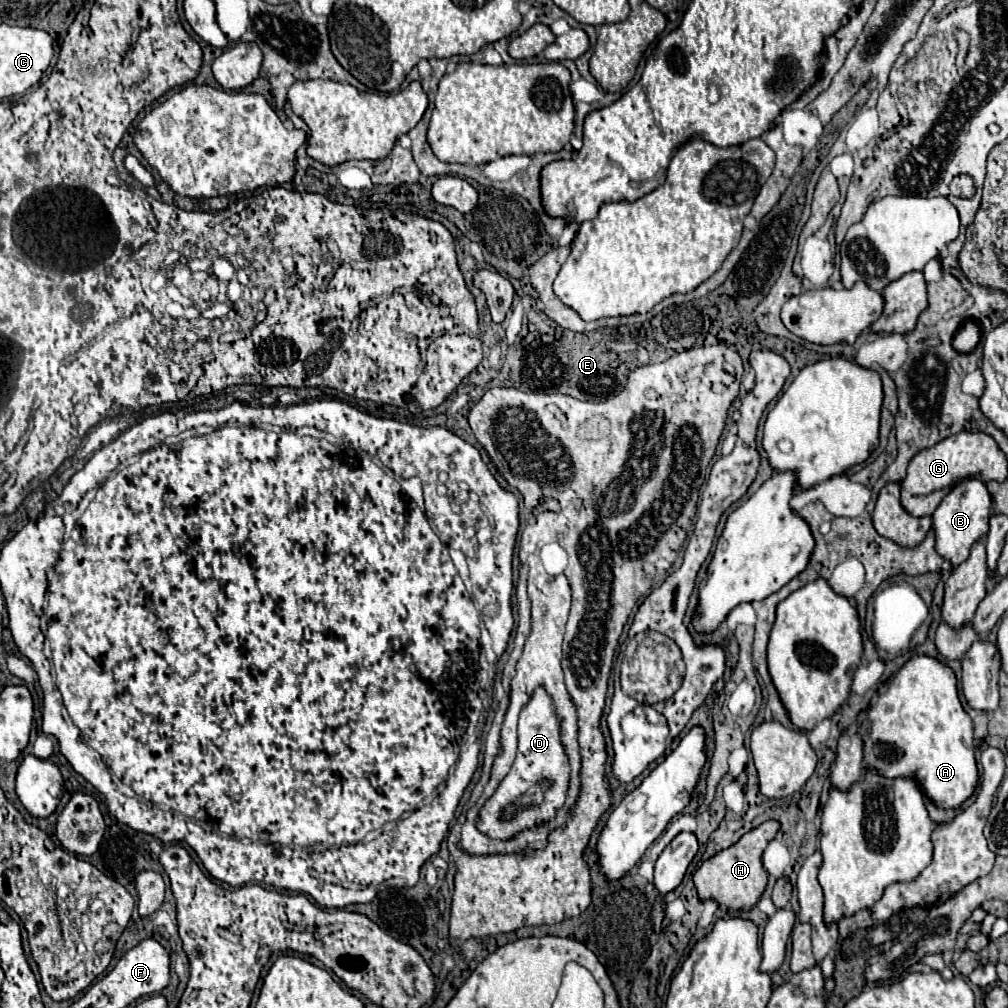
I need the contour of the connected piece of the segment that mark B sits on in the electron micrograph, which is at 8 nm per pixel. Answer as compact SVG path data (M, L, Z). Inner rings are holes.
M968 478L956 484L950 494L940 502L936 512L932 514L932 528L936 534L936 552L952 564L952 568L958 568L958 564L966 562L970 556L970 548L986 538L988 532L988 518L990 518L990 494L986 490L986 484L978 478Z

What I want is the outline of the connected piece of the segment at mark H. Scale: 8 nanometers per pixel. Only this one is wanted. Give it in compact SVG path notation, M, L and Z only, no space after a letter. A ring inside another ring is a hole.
M764 822L758 828L754 828L752 832L744 834L728 850L722 850L714 858L706 860L694 874L694 886L698 890L698 898L702 902L716 900L720 906L724 906L730 912L752 910L758 904L758 900L766 888L766 880L768 880L768 874L762 868L762 852L768 846L768 842L774 840L778 828L780 828L778 822Z

